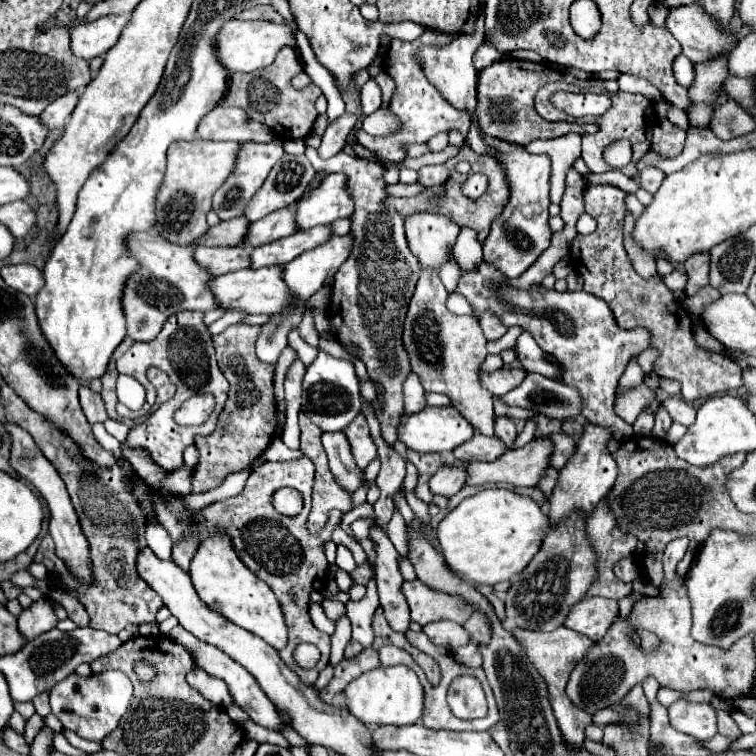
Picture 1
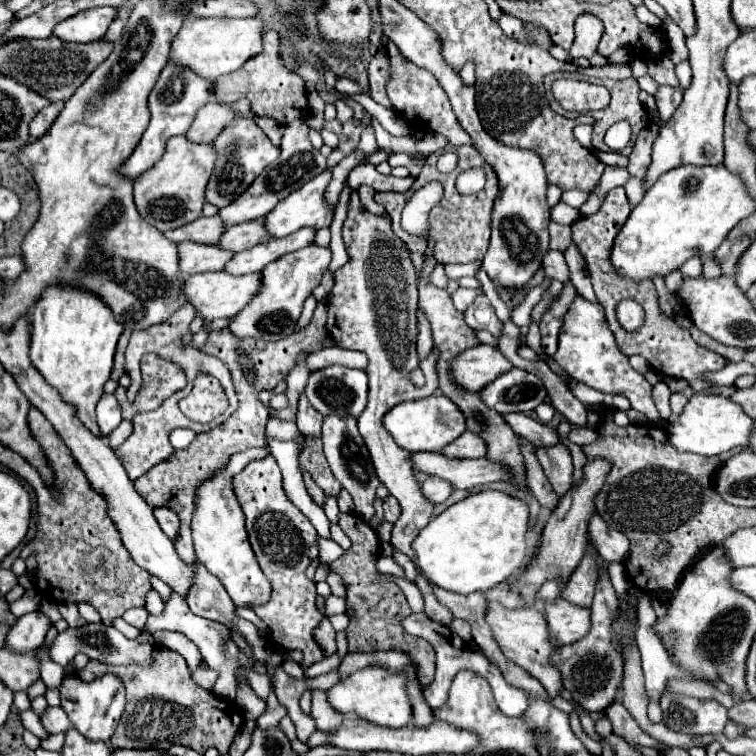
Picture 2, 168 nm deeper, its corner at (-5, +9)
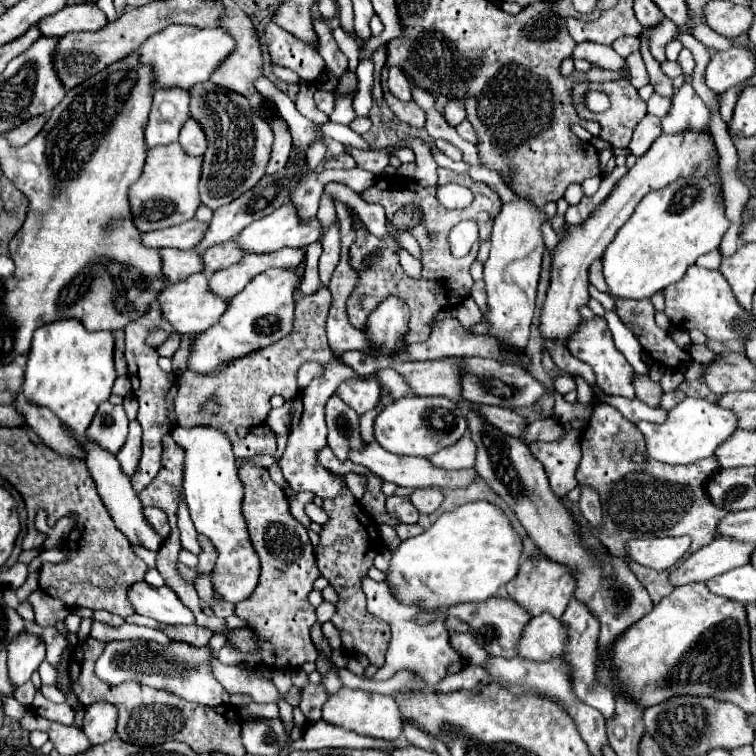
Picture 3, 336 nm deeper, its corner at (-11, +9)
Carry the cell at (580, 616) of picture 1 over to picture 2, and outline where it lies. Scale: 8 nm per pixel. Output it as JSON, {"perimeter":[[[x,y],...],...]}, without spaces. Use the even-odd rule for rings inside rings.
{"perimeter":[[[562,598],[544,606],[544,618],[554,646],[574,644],[590,630],[590,610],[578,608]]]}

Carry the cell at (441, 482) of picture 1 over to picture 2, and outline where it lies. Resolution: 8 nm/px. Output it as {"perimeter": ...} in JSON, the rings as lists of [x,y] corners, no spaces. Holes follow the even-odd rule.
{"perimeter":[[[434,476],[426,478],[424,484],[422,484],[422,494],[424,494],[424,498],[430,500],[432,504],[444,502],[444,500],[450,496],[450,492],[452,492],[452,486],[450,486],[448,482],[442,482],[442,480],[434,478]]]}

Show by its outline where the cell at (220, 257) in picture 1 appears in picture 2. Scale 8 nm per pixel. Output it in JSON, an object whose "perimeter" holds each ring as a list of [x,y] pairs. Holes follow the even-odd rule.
{"perimeter":[[[196,242],[178,244],[178,268],[184,276],[222,270],[230,258],[232,258],[232,252],[222,250],[218,246],[196,244]]]}

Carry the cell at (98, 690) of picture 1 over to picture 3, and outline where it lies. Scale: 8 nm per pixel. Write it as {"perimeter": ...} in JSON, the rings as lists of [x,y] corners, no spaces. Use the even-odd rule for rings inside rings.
{"perimeter":[[[98,700],[90,706],[86,706],[82,730],[92,744],[104,744],[114,736],[116,720],[118,720],[116,706],[110,702]]]}

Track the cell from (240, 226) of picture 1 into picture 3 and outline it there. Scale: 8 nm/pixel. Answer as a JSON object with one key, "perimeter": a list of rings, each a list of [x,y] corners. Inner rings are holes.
{"perimeter":[[[196,218],[188,220],[188,224],[162,228],[160,232],[144,234],[144,244],[152,248],[196,248],[208,230],[208,222],[200,222]]]}

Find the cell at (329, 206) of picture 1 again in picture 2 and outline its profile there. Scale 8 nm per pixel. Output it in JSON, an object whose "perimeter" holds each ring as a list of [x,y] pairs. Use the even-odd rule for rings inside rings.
{"perimeter":[[[322,172],[308,180],[302,188],[290,192],[266,218],[264,228],[270,238],[284,238],[304,226],[330,226],[334,210],[324,202],[324,188],[330,182],[330,172]]]}

